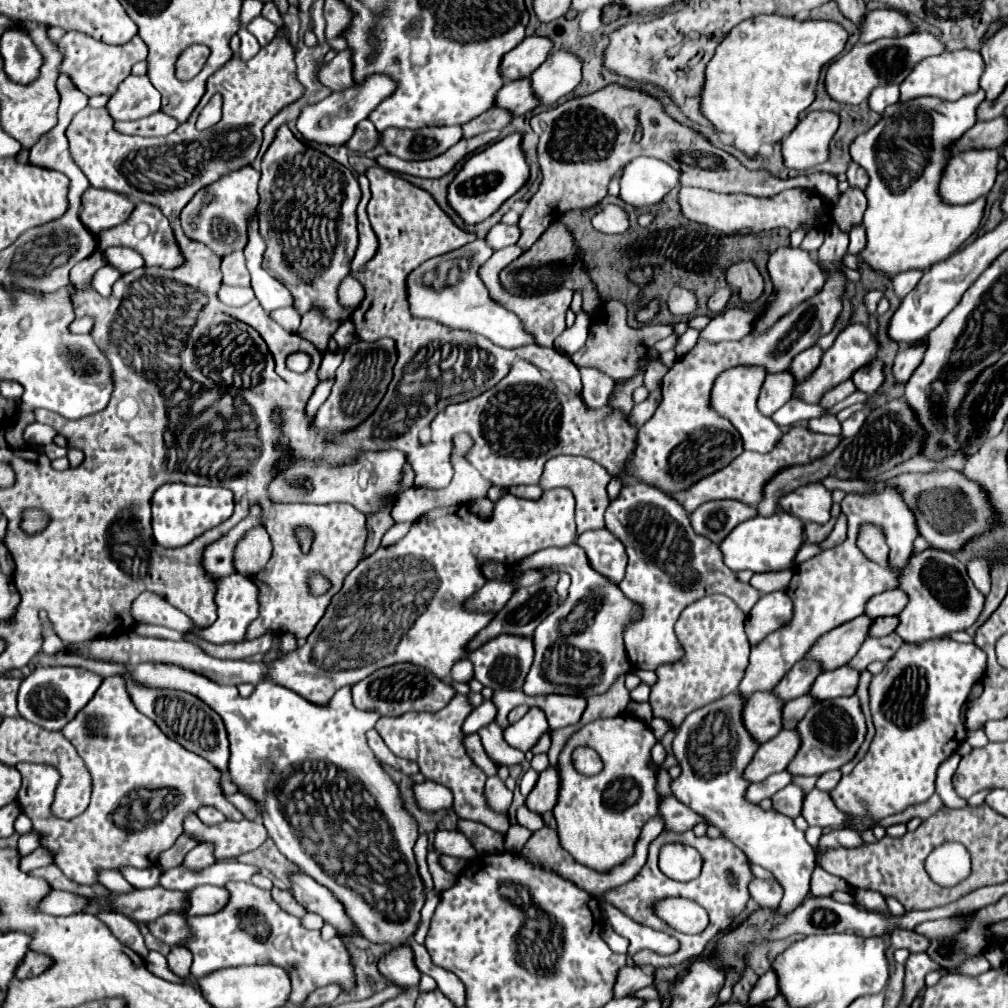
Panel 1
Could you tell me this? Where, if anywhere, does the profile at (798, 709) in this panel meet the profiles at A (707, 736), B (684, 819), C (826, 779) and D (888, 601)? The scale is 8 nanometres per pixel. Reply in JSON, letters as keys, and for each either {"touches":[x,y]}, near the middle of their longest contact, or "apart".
{"A":"apart","B":"apart","C":"apart","D":"apart"}

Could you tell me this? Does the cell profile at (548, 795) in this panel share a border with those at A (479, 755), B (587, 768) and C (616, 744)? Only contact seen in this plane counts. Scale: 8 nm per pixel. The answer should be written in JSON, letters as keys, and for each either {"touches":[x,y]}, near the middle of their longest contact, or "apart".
{"A":"apart","B":"apart","C":{"touches":[559,788]}}

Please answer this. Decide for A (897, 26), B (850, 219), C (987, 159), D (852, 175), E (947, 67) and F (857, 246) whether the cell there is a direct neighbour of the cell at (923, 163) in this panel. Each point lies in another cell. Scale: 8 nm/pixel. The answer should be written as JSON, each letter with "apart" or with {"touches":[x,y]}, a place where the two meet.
{"A":"apart","B":{"touches":[866,207]},"C":{"touches":[943,198]},"D":{"touches":[864,170]},"E":{"touches":[939,97]},"F":{"touches":[866,239]}}

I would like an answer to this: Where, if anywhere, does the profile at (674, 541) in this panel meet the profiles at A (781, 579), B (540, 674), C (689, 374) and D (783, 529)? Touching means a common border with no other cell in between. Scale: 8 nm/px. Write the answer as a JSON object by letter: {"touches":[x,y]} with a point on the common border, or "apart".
{"A":{"touches":[754,588]},"B":{"touches":[630,623]},"C":{"touches":[650,485]},"D":{"touches":[723,560]}}

